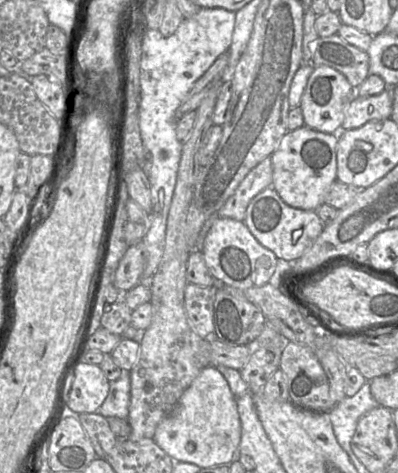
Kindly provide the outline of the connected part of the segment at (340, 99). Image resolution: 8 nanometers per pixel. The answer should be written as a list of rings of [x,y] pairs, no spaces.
[[[329,66],[314,67],[300,101],[305,126],[323,133],[337,134],[341,130],[346,110],[354,95],[356,89],[342,73]]]

